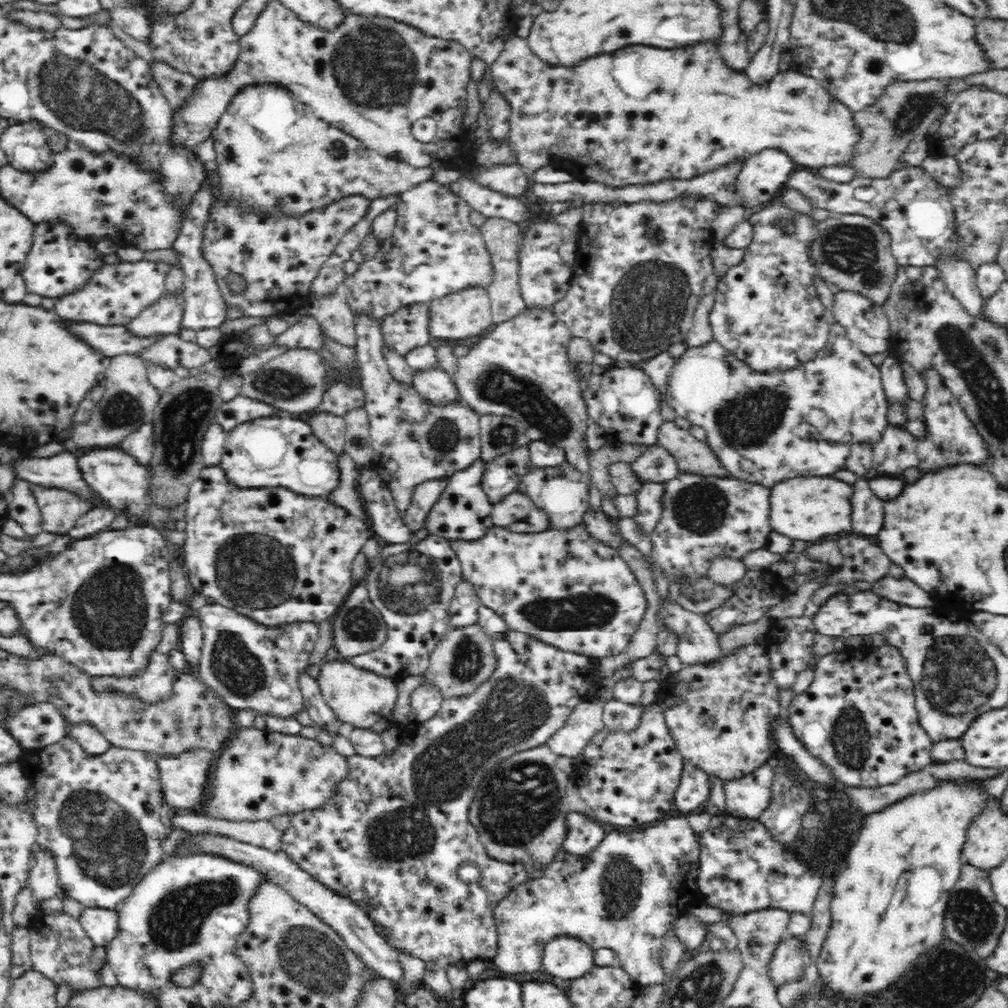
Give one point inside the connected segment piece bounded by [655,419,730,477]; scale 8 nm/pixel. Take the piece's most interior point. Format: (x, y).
(692, 455)

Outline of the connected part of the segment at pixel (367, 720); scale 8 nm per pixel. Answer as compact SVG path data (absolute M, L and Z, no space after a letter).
M336 657L322 660L317 683L326 704L333 710L336 717L340 717L342 721L349 724L349 728L364 727L376 729L380 733L394 723L390 715L397 695L393 679L365 671L346 659Z

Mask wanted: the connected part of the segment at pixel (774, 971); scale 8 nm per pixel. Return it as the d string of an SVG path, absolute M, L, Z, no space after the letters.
M785 935L774 952L774 958L770 960L771 976L773 976L775 986L778 988L784 982L798 980L802 965L806 961L805 954L799 949L799 937Z

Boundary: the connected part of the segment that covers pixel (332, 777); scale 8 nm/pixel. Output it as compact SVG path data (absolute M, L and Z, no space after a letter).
M237 726L223 744L220 756L214 760L212 774L210 774L210 792L206 800L200 804L198 814L207 818L228 820L230 822L258 822L269 821L274 816L282 814L298 814L304 811L316 810L328 804L340 784L349 776L350 764L348 758L342 756L336 746L324 746L316 738L284 734L279 732L259 730L255 727Z

